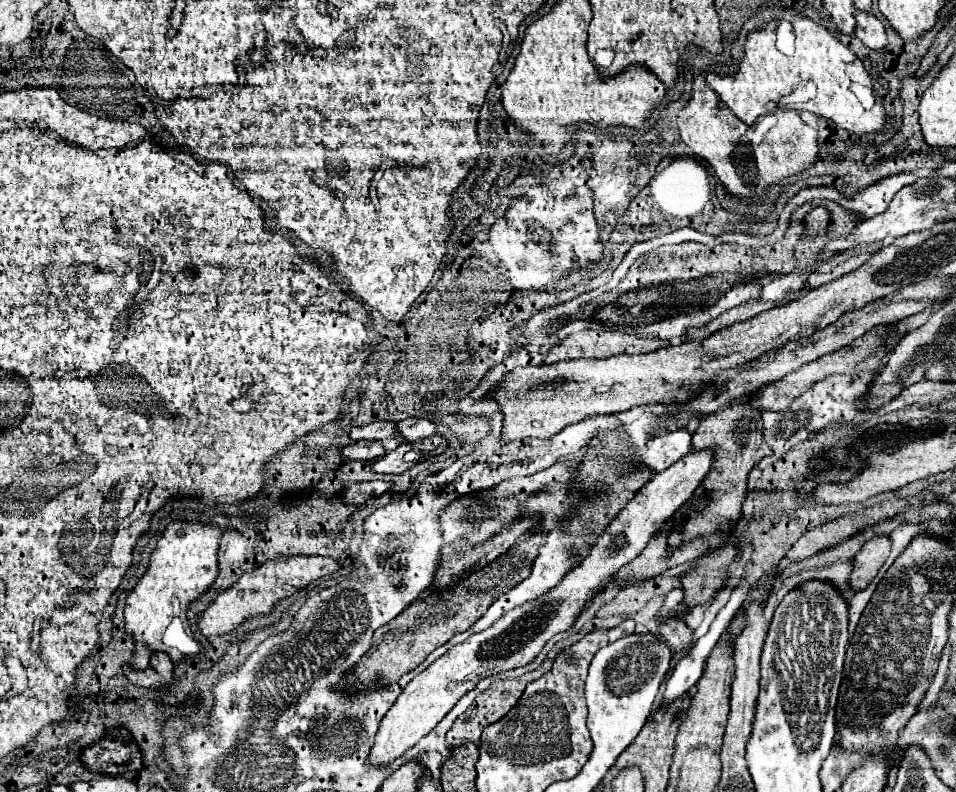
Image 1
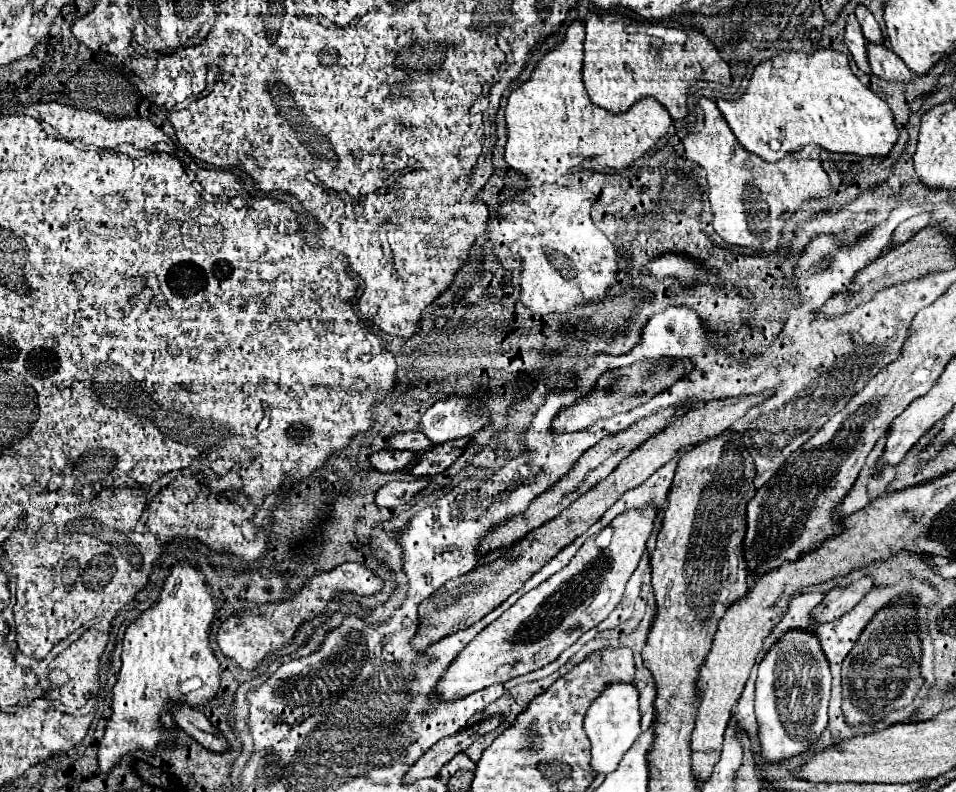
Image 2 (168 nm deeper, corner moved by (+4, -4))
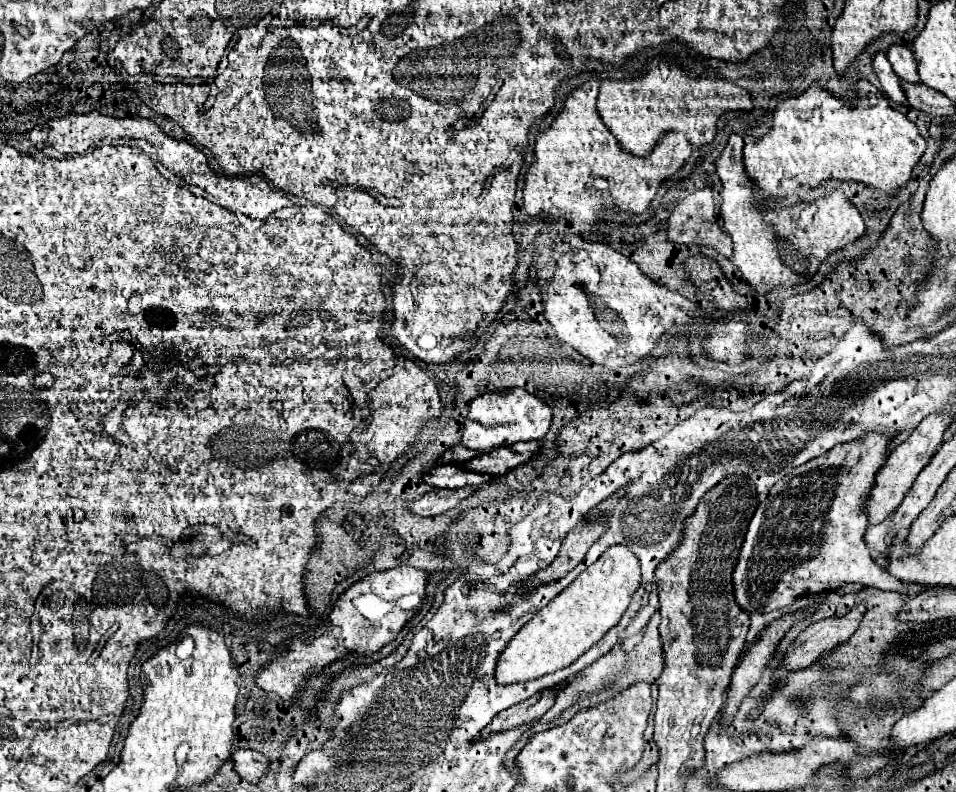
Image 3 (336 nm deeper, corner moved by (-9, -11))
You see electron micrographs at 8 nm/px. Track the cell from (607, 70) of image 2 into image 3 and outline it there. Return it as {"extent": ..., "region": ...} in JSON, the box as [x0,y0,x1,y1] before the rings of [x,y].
{"extent":[598,62,754,156],"region":[[[650,62],[650,66],[648,66],[650,70],[648,70],[648,74],[646,76],[640,76],[640,78],[634,78],[634,80],[602,80],[602,86],[600,86],[600,96],[598,96],[598,114],[600,114],[600,118],[602,118],[602,122],[606,124],[606,128],[614,134],[614,138],[616,138],[616,142],[622,146],[622,150],[624,152],[628,152],[628,154],[632,154],[632,156],[648,156],[650,152],[652,152],[652,148],[660,142],[660,136],[662,134],[666,134],[666,132],[670,132],[670,130],[674,130],[674,132],[684,132],[686,134],[686,138],[688,138],[688,142],[694,146],[694,148],[702,148],[704,144],[710,144],[714,138],[716,138],[716,132],[718,132],[718,128],[716,128],[716,122],[718,122],[718,118],[722,116],[722,114],[726,114],[726,112],[752,112],[752,108],[754,108],[754,104],[752,104],[752,98],[750,98],[750,94],[744,90],[744,88],[740,88],[740,86],[736,86],[734,82],[728,82],[728,80],[722,80],[720,76],[716,76],[716,74],[706,74],[704,78],[694,78],[692,74],[678,74],[678,76],[670,76],[668,80],[662,80],[660,78],[660,74],[658,74],[658,68],[654,68],[652,66],[652,62]]]}

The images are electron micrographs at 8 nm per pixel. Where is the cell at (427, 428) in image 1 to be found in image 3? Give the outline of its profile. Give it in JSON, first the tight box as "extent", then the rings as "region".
{"extent":[462,388,552,450],"region":[[[512,388],[506,396],[502,394],[484,394],[472,400],[468,410],[468,420],[464,422],[462,444],[472,450],[498,448],[500,444],[516,444],[520,440],[542,440],[552,426],[552,410],[534,394]]]}

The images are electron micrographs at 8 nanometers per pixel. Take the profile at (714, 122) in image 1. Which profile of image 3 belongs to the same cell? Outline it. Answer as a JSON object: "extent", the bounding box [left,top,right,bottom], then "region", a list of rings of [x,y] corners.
{"extent":[716,134,866,296],"region":[[[732,134],[722,156],[716,160],[716,172],[722,180],[722,206],[720,218],[724,230],[734,242],[734,264],[754,294],[764,296],[774,288],[794,288],[806,284],[818,272],[822,260],[832,252],[854,244],[866,234],[866,224],[860,212],[848,202],[844,192],[834,190],[828,198],[812,204],[796,204],[786,208],[758,210],[752,180],[746,176],[742,164],[742,138]]]}

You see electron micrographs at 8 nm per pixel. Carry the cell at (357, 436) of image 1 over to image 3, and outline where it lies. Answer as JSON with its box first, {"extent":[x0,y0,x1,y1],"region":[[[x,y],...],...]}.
{"extent":[440,446,484,464],"region":[[[454,446],[454,448],[444,452],[444,456],[440,458],[440,464],[458,464],[458,462],[464,462],[464,460],[472,460],[472,458],[476,458],[480,454],[484,454],[484,452],[472,452],[470,448]]]}

